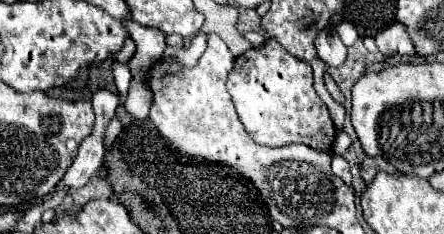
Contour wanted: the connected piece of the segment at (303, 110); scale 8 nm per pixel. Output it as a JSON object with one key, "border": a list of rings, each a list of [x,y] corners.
{"border":[[[265,40],[263,46],[251,48],[235,60],[235,66],[227,78],[227,92],[231,94],[239,120],[243,122],[245,130],[257,144],[275,148],[275,146],[287,146],[293,142],[301,142],[301,144],[311,146],[313,150],[331,152],[331,144],[335,138],[335,126],[327,112],[327,106],[323,104],[323,100],[319,98],[319,94],[313,88],[311,66],[307,66],[307,62],[299,62],[295,56],[287,54],[275,40]]]}

